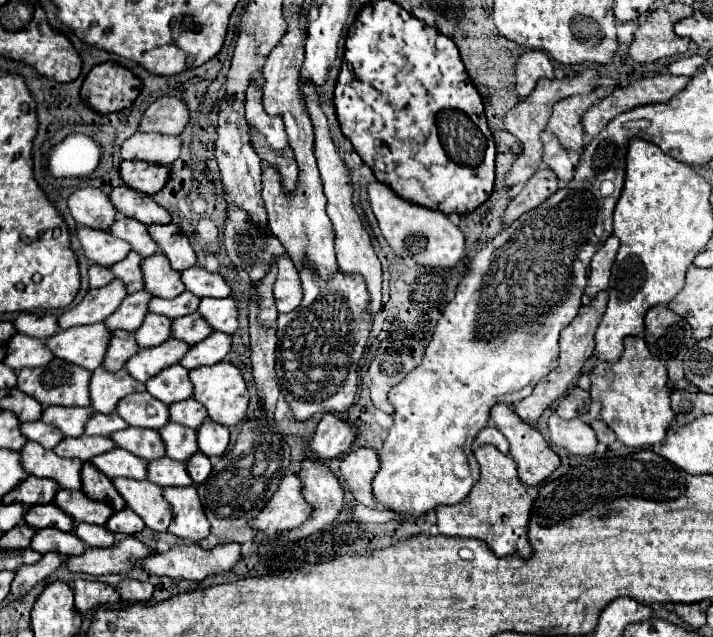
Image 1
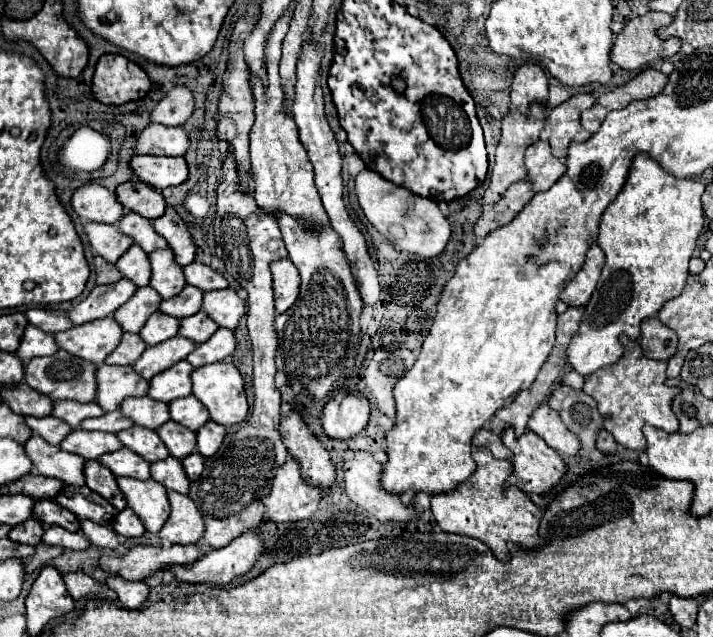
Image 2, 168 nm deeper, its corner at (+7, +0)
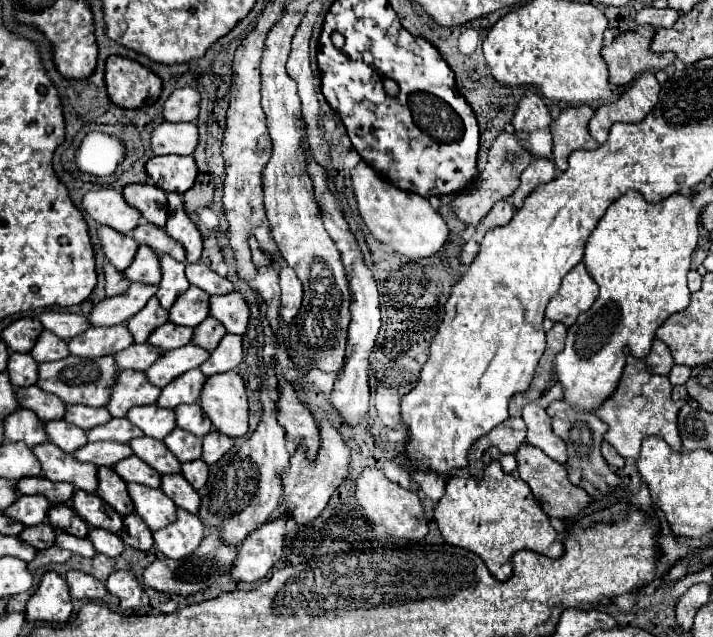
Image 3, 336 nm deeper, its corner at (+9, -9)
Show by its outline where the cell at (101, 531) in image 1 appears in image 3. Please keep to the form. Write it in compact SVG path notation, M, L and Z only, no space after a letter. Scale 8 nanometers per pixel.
M99 527L89 529L89 539L95 545L97 553L105 553L109 557L119 557L123 553L123 547L125 547L119 535L115 535L107 529L99 529Z

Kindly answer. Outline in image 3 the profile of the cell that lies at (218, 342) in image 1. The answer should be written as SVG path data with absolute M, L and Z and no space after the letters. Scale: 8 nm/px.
M225 335L223 341L219 343L219 347L211 353L209 361L205 365L201 365L199 369L211 377L217 373L225 373L235 369L239 363L243 361L243 345L241 345L241 335Z

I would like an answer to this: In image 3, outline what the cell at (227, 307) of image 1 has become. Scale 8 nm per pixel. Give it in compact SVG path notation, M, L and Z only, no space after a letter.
M237 291L227 295L213 295L211 315L225 325L227 333L243 335L249 323L249 305L243 299L243 295Z

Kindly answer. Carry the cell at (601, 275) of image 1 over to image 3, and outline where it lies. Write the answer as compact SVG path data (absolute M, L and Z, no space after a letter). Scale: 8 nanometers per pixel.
M579 263L563 277L559 291L555 293L555 297L551 297L547 305L545 317L553 323L563 323L569 327L583 311L587 311L593 305L597 295L599 287L587 273L585 265Z

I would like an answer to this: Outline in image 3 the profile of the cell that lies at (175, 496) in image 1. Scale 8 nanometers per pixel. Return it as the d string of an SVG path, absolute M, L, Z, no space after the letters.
M177 509L177 521L155 531L155 547L169 559L183 559L191 555L201 539L205 537L205 527L197 515L187 513L185 509Z

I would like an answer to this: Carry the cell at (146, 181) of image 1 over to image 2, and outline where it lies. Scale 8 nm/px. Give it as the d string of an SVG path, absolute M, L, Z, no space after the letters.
M133 156L129 166L141 182L145 182L157 190L163 190L167 186L177 186L177 184L185 182L187 174L189 174L185 158Z

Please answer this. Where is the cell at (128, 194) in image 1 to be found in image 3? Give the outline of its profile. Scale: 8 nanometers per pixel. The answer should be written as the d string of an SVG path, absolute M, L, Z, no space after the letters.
M127 185L123 189L125 201L139 209L141 215L159 227L165 227L167 223L167 197L165 191L159 189L157 185Z

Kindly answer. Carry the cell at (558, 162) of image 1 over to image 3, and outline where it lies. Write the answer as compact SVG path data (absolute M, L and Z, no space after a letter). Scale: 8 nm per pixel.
M541 157L533 159L531 165L529 165L529 167L523 171L523 175L521 175L521 185L519 185L519 187L515 189L515 193L511 195L513 207L519 209L519 207L523 205L523 199L525 199L535 187L553 181L555 175L557 175L555 165L553 165L549 159L541 159Z

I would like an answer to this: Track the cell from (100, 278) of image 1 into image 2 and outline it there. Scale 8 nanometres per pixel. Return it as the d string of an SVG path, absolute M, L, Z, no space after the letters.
M101 256L95 258L95 272L97 272L97 284L113 284L123 278L121 272L115 270L115 264L101 260Z

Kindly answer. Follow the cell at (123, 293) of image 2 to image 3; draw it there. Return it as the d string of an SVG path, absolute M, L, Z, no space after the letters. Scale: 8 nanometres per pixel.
M131 283L131 287L115 297L107 297L101 303L97 303L89 315L91 325L119 325L129 321L137 311L145 307L145 303L157 293L157 285L145 285L145 283Z

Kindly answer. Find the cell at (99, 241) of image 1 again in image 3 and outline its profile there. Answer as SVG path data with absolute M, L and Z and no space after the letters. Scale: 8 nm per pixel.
M107 225L99 227L99 239L101 239L101 245L103 245L107 259L119 271L125 271L127 265L131 265L139 243L131 235L123 235L123 233L107 227Z

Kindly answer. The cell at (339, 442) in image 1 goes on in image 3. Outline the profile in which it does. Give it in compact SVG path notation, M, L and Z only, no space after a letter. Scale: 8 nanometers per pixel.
M307 151L307 163L309 163L309 175L315 183L315 197L317 203L321 207L321 215L325 221L325 229L331 235L331 239L335 241L339 253L341 253L341 261L345 265L345 273L349 279L349 291L351 291L351 323L349 323L349 333L347 333L347 349L345 349L345 363L337 373L335 379L335 389L331 393L331 403L335 405L335 409L339 411L339 415L349 423L349 425L357 425L361 421L361 415L367 413L369 409L369 355L375 347L375 339L381 327L381 319L379 319L379 293L377 293L377 285L375 279L371 275L371 271L367 269L367 265L363 263L363 253L353 237L353 233L349 231L349 225L343 217L343 213L337 207L337 199L329 187L329 177L325 175L325 169L321 169L311 153Z

